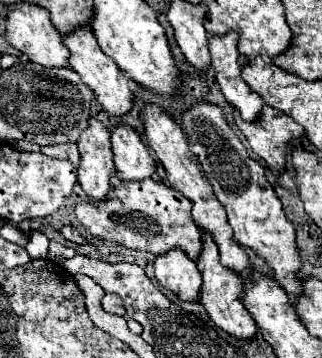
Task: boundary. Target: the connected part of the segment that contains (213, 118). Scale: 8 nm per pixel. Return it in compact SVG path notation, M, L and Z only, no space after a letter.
M201 103L193 111L187 111L183 115L183 131L187 135L189 149L197 155L209 183L213 185L215 197L227 211L229 225L233 227L233 239L265 259L273 269L273 279L279 281L289 295L299 297L303 291L303 281L299 277L301 257L295 243L295 227L285 217L281 201L265 177L263 165L249 159L247 149L227 125L223 109L217 105Z

